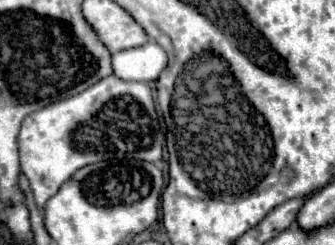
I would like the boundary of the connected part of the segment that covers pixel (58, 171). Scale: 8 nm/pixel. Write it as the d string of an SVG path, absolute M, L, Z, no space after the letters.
M108 76L76 96L52 102L24 118L18 136L20 168L30 180L34 200L42 212L48 198L76 170L112 158L158 162L164 152L164 142L166 136L154 110L150 86L146 82L126 82Z

